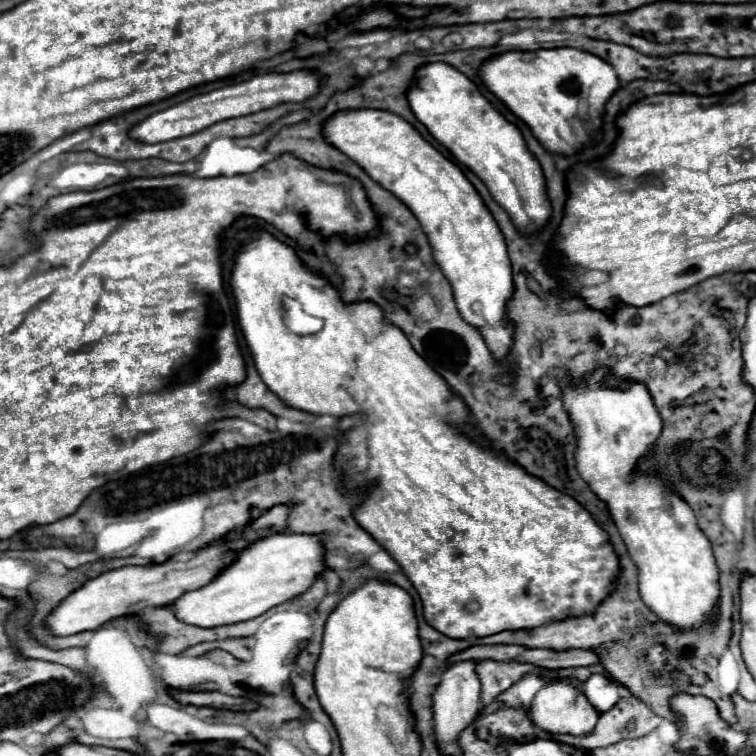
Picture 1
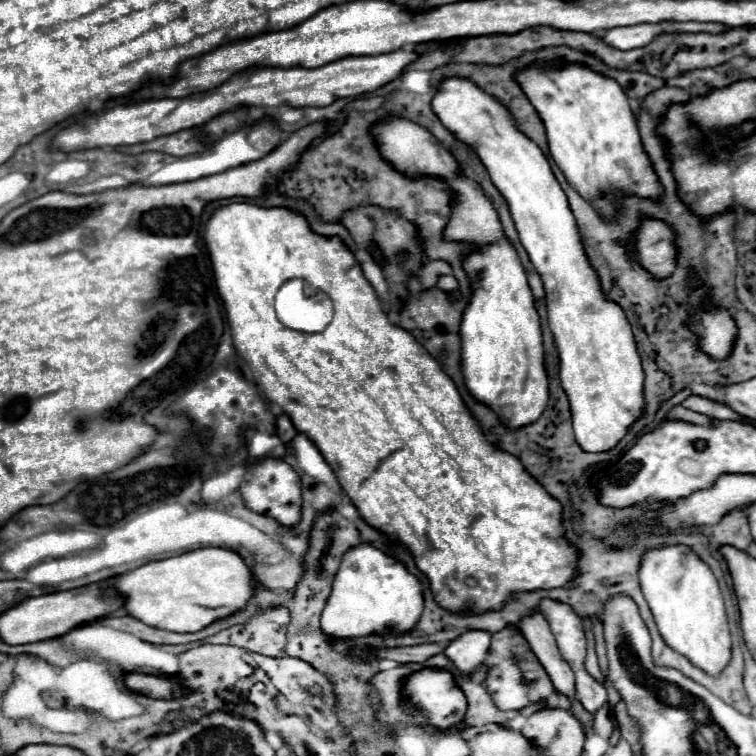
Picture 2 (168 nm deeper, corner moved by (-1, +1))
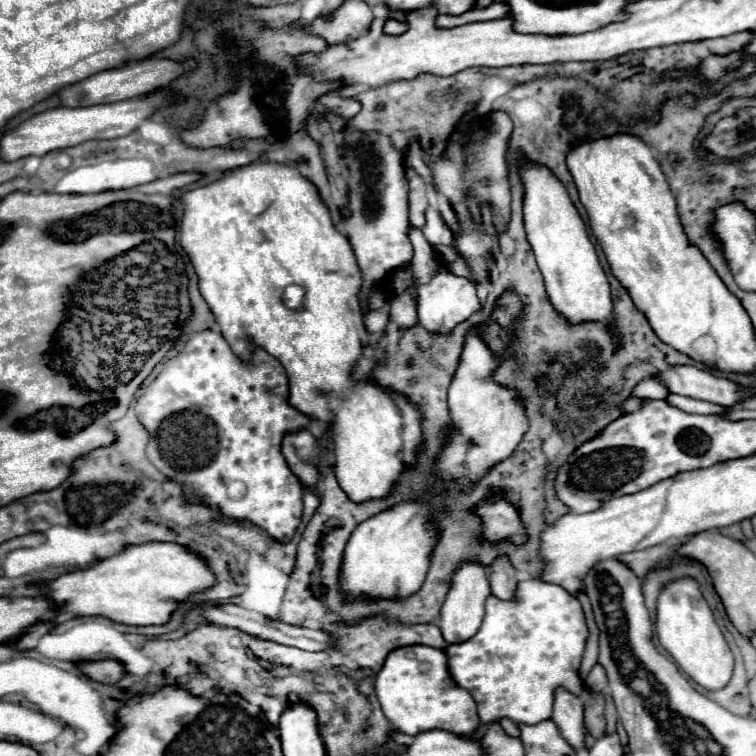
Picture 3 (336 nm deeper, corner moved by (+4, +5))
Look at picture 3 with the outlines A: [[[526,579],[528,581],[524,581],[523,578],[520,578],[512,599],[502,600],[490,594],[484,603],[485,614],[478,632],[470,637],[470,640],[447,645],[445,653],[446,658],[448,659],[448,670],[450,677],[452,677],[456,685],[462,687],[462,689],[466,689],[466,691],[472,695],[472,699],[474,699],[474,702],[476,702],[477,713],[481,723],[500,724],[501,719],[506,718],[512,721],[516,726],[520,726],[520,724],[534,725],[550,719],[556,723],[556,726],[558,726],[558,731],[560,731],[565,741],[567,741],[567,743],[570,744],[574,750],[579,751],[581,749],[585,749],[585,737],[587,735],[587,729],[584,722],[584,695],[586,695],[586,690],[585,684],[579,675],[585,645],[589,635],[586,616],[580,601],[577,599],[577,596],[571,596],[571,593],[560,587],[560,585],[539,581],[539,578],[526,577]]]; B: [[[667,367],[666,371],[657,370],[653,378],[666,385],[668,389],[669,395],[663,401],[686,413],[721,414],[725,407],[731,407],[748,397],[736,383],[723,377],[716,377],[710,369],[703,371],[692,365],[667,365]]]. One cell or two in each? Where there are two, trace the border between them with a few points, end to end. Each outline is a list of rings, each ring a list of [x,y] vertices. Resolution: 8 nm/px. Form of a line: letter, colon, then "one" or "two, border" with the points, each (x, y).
A: two, border (583, 696), (576, 695), (560, 686), (554, 692), (550, 718)
B: two, border (669, 393), (676, 392), (685, 396), (707, 400), (724, 408)

